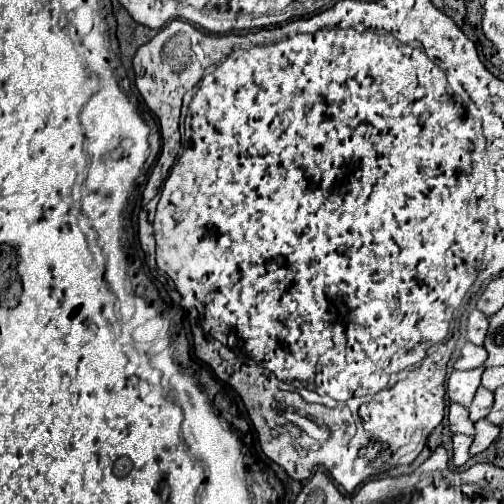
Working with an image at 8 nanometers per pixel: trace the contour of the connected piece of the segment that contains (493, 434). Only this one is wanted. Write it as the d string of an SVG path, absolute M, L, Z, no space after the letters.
M480 419L476 423L476 437L474 437L474 443L472 443L472 455L488 449L498 435L500 435L500 425L490 423L488 419Z

